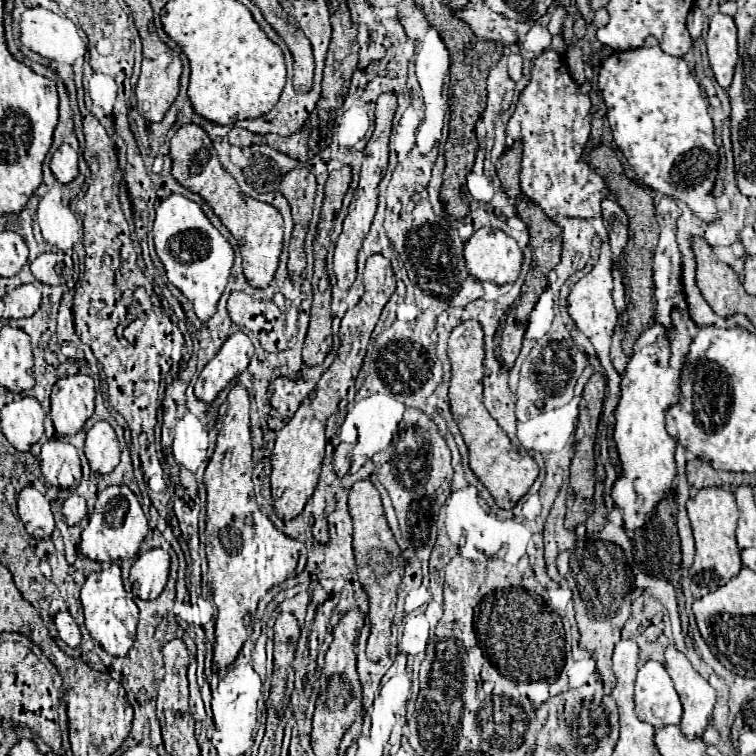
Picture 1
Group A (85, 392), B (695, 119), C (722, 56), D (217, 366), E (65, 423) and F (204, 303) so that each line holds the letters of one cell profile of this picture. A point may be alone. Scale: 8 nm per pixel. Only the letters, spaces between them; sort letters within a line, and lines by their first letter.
A E
B
C
D
F

